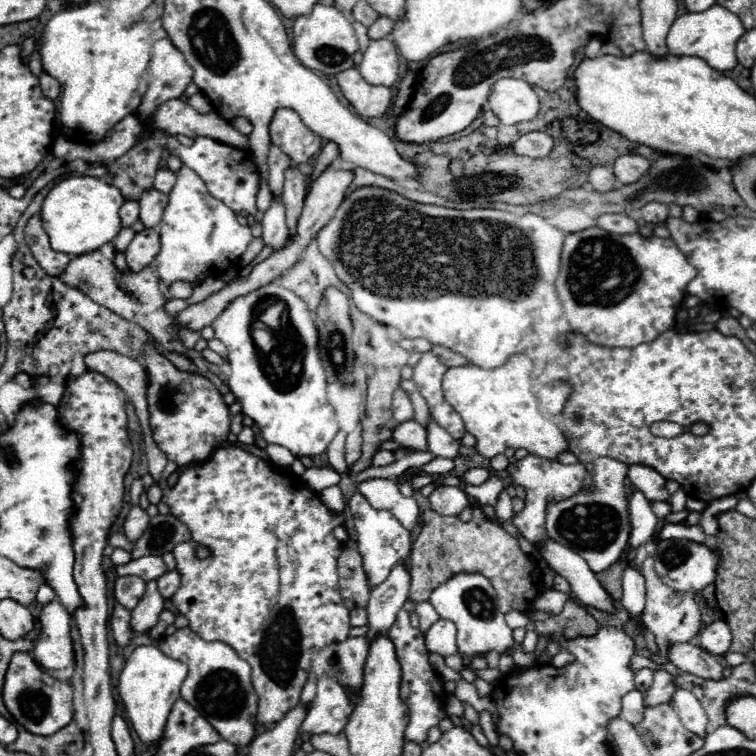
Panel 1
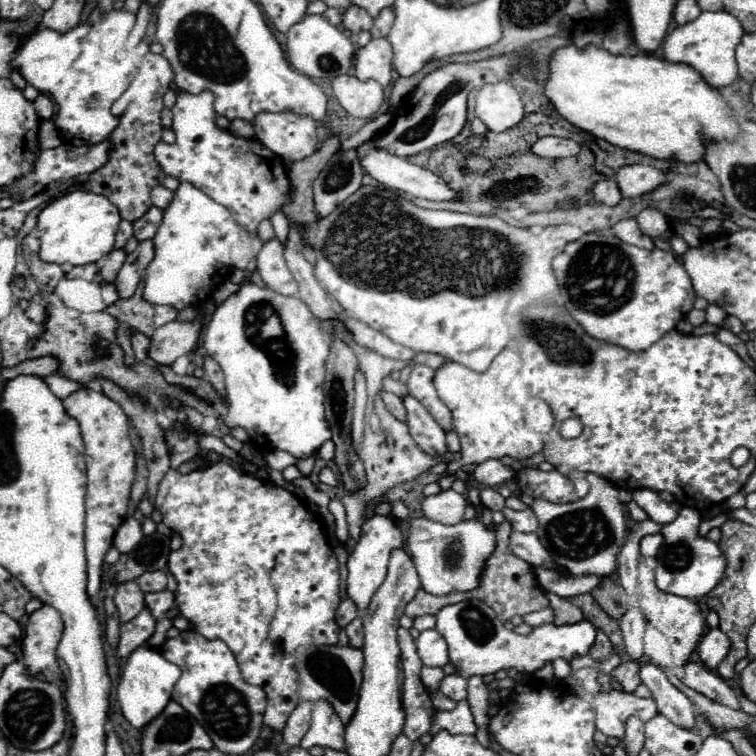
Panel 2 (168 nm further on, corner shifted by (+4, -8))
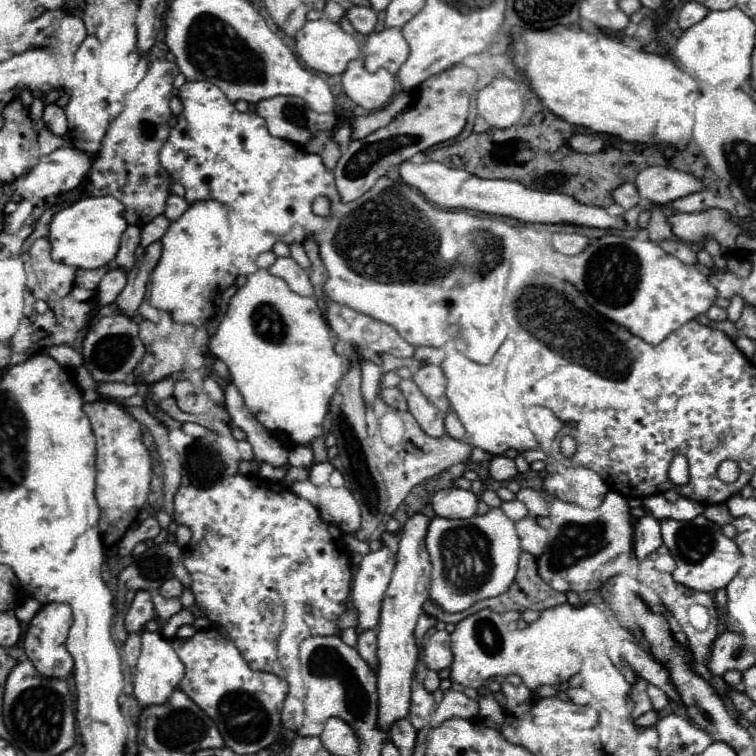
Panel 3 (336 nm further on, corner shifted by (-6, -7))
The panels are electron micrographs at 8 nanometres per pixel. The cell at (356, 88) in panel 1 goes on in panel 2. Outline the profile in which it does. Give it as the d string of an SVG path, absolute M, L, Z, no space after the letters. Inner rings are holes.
M342 74L332 80L332 90L342 108L356 118L372 118L384 102L384 88L376 80L358 80L356 76Z

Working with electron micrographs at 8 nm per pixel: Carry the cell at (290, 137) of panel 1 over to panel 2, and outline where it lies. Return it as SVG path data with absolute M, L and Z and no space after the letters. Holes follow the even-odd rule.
M260 112L254 118L256 140L286 162L302 160L318 148L316 120L294 112Z

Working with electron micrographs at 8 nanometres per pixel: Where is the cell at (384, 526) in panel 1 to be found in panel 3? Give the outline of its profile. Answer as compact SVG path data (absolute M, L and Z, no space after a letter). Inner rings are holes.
M384 531L382 537L382 549L378 551L370 551L368 555L362 557L360 565L358 565L358 571L354 575L354 581L352 581L352 603L358 611L358 631L366 631L366 629L374 629L378 625L378 617L380 617L380 605L382 605L382 599L384 599L384 593L386 593L386 587L390 583L390 577L392 577L392 571L394 571L394 565L396 565L396 553L398 553L398 541L400 541L400 531L398 533L390 533L390 531Z

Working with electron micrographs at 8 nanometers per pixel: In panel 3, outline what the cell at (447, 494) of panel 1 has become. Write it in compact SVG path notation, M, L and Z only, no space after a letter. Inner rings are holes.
M442 489L432 497L432 509L438 517L470 519L476 515L478 497L466 489Z

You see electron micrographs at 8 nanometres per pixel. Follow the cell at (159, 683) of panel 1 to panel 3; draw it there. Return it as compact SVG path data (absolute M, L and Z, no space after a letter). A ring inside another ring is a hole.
M144 631L142 633L142 653L136 663L136 675L134 675L133 683L133 695L136 697L138 705L144 709L150 705L166 703L170 699L172 691L182 681L182 675L184 675L184 663L174 653L170 641L164 639L162 633L158 633L158 631L156 633Z

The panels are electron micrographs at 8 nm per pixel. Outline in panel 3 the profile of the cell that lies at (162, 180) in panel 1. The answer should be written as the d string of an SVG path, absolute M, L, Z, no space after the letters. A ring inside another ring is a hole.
M170 195L168 201L166 201L166 211L164 211L164 215L166 215L170 221L176 221L186 209L188 209L188 203L186 203L184 197Z

